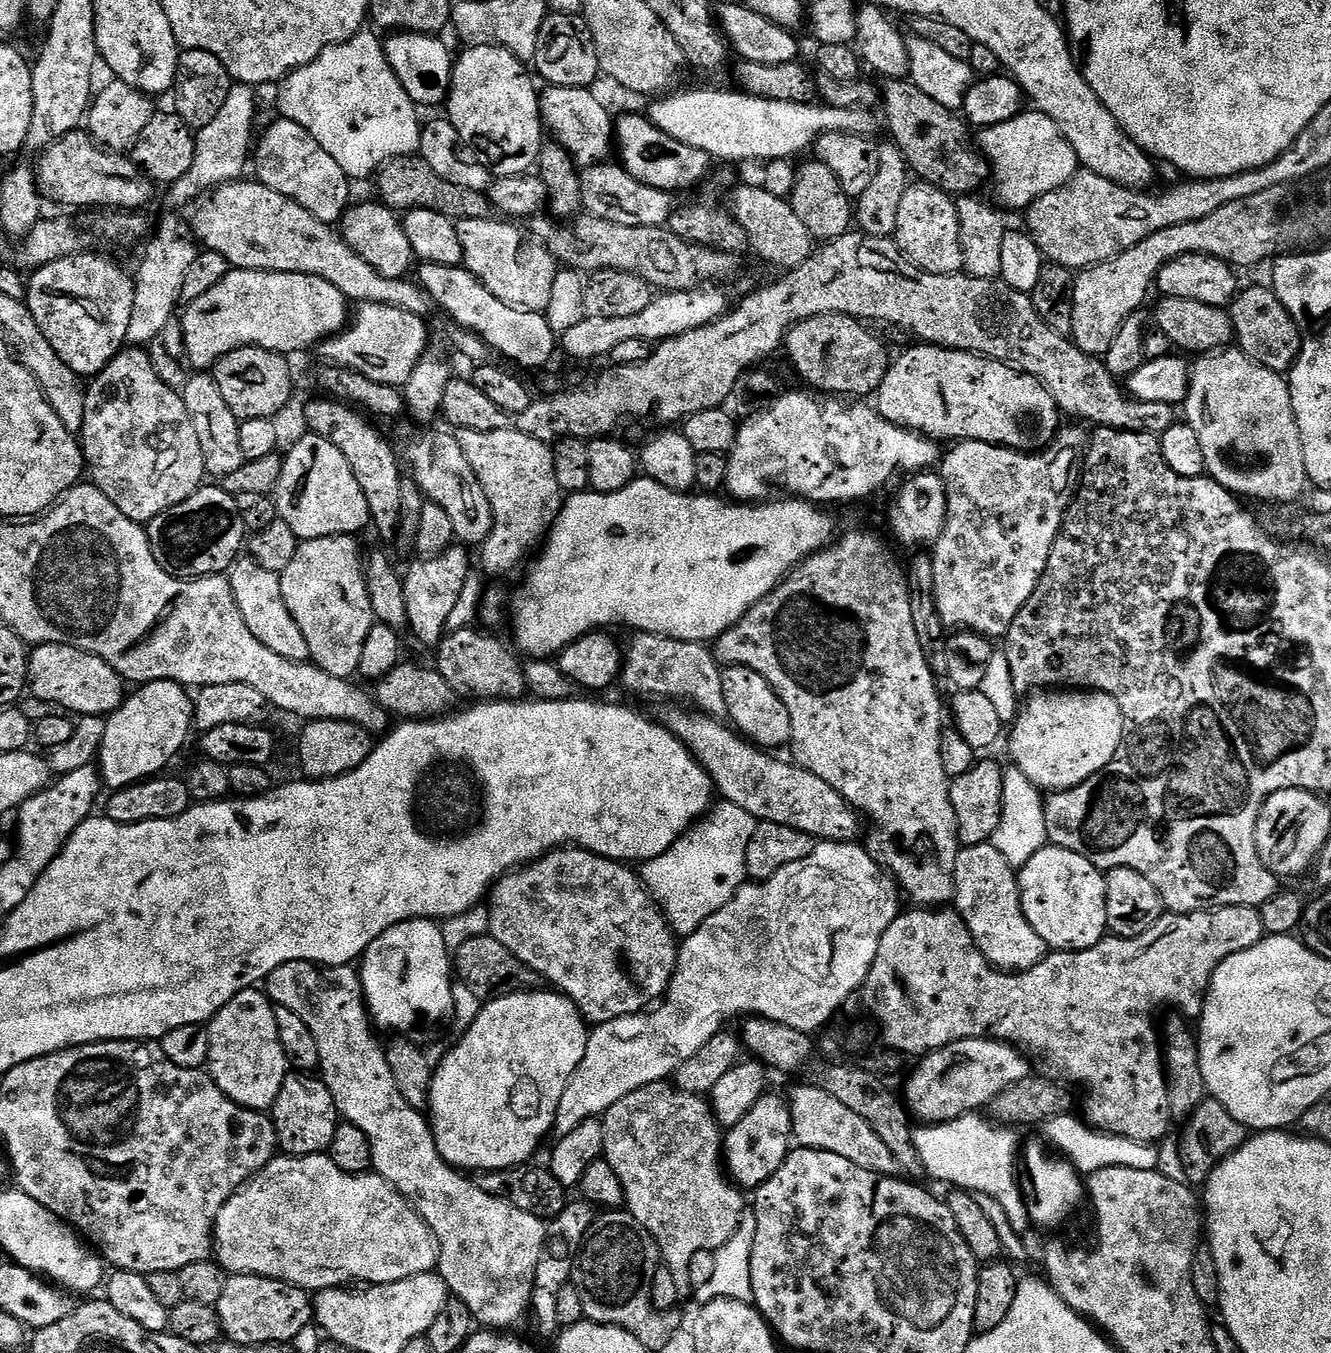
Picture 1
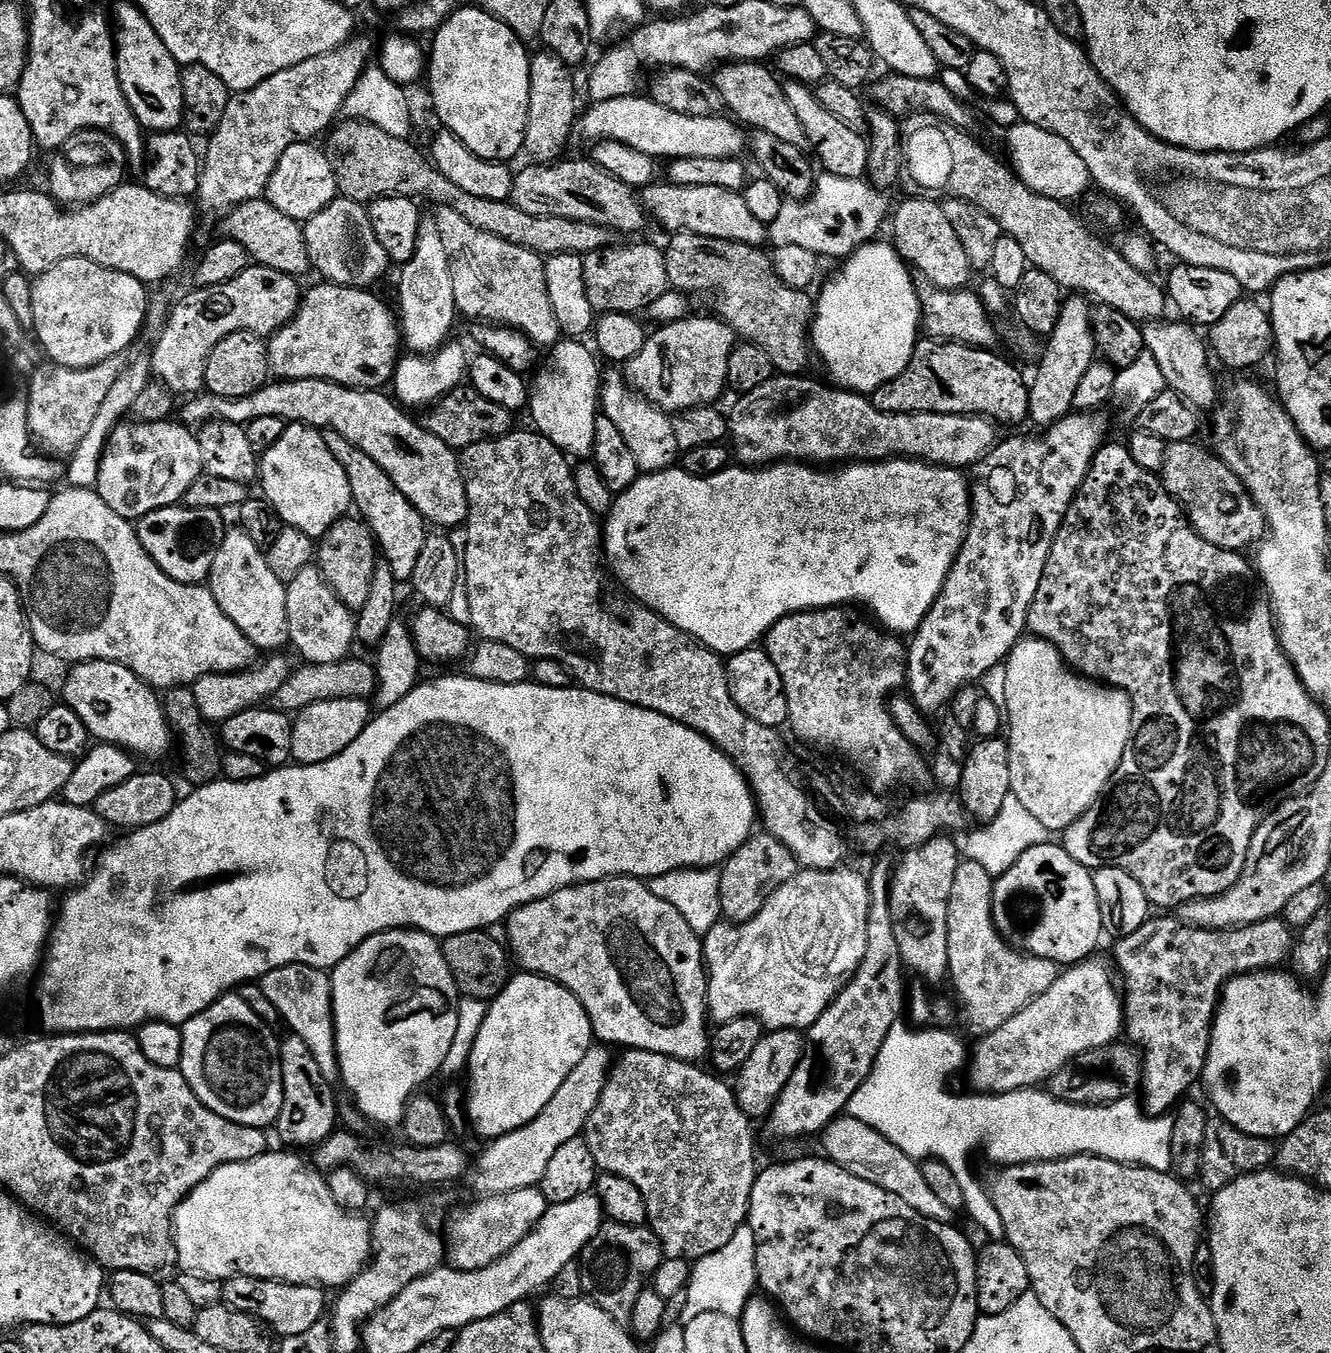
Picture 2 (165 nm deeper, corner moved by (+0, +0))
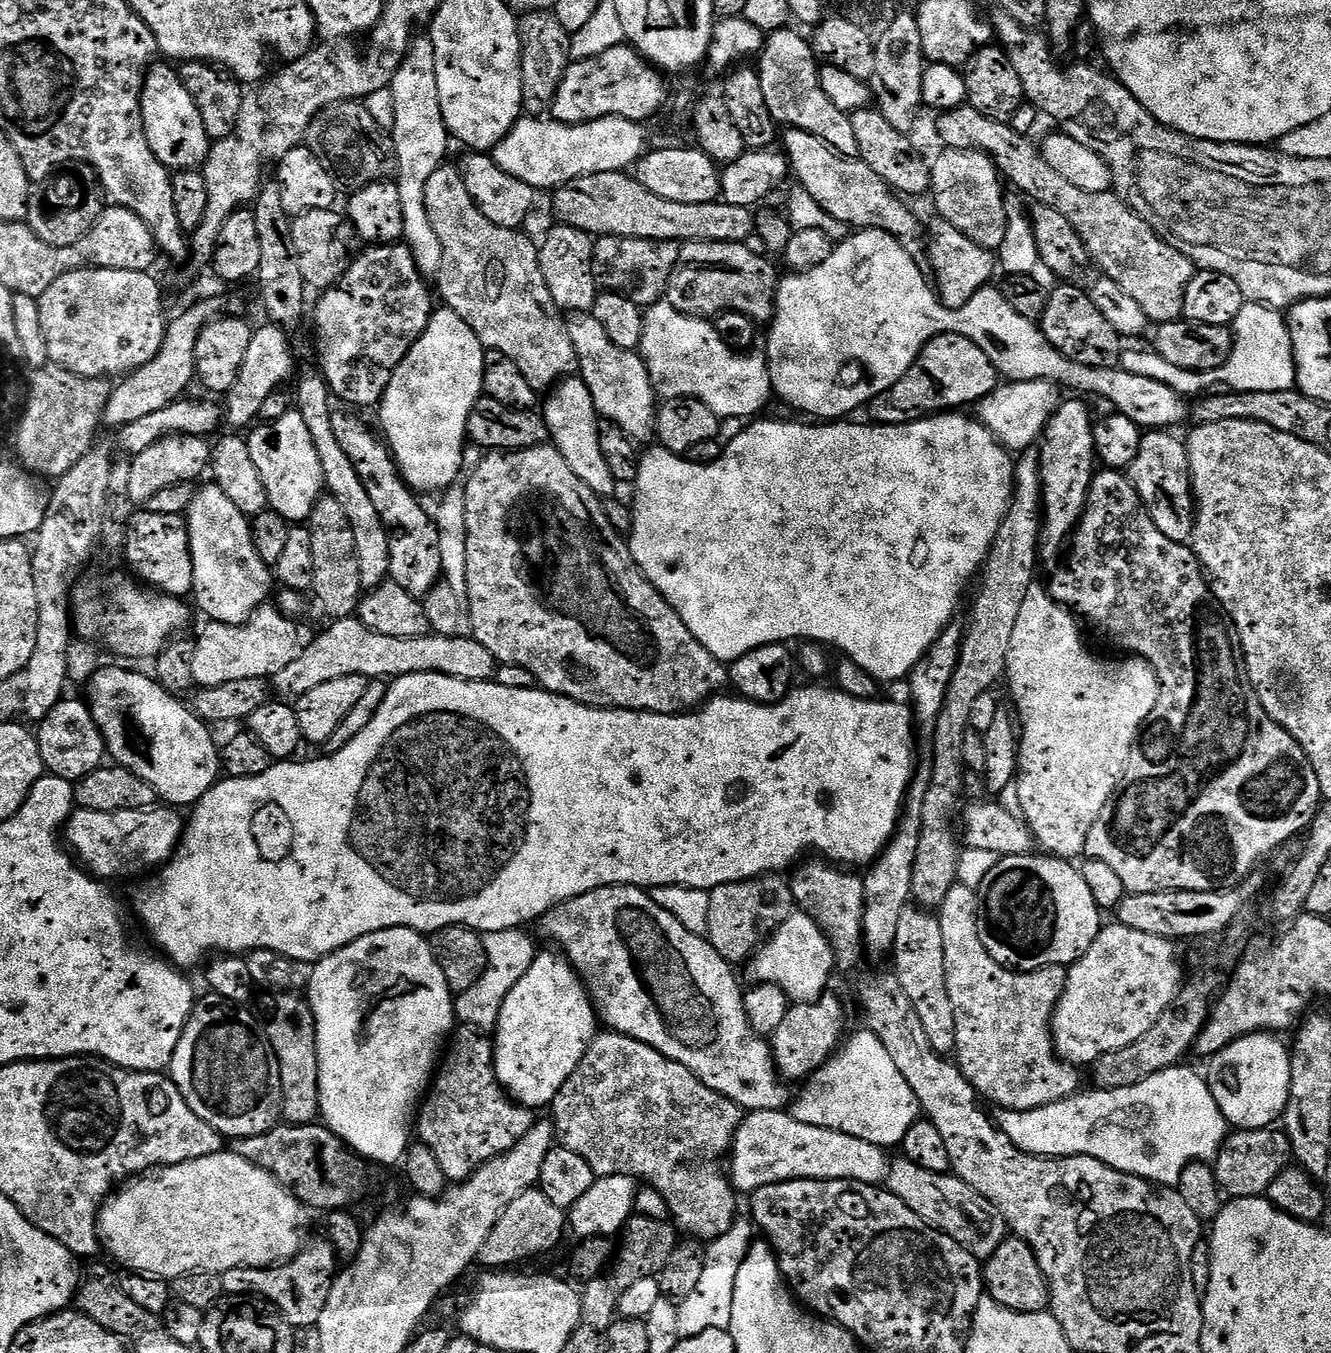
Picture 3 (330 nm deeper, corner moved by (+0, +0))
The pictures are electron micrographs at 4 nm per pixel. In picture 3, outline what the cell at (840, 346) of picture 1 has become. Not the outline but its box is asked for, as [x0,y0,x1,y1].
[666,242,782,326]

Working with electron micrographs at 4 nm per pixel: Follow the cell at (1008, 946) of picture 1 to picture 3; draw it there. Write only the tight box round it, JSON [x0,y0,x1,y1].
[938,884,1081,1112]

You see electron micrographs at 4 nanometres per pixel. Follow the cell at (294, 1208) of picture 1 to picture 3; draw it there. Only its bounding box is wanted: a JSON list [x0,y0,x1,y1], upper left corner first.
[98,1150,310,1282]

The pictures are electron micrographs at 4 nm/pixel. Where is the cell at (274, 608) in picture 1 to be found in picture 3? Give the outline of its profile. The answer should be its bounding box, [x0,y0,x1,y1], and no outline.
[186,482,274,624]

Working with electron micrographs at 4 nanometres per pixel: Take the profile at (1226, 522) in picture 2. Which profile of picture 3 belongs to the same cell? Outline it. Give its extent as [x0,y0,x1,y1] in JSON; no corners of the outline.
[1126,430,1196,544]

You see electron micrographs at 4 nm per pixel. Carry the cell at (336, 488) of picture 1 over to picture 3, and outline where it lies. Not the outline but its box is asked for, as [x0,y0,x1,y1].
[246,410,326,522]

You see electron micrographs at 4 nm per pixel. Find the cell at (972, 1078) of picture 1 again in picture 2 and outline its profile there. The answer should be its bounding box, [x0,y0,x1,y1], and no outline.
[966,959,1126,1093]

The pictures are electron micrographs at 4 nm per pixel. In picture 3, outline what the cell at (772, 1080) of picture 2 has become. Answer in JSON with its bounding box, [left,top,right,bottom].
[770,994,844,1082]

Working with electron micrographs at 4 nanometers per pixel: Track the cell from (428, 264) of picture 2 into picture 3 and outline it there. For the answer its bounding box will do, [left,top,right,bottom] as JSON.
[390,35,450,278]

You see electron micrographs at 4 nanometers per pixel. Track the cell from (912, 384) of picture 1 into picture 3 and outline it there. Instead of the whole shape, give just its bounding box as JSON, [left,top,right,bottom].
[866,332,1002,425]

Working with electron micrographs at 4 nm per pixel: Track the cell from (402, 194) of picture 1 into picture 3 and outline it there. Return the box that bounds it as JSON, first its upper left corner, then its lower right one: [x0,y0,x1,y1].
[306,100,396,194]

